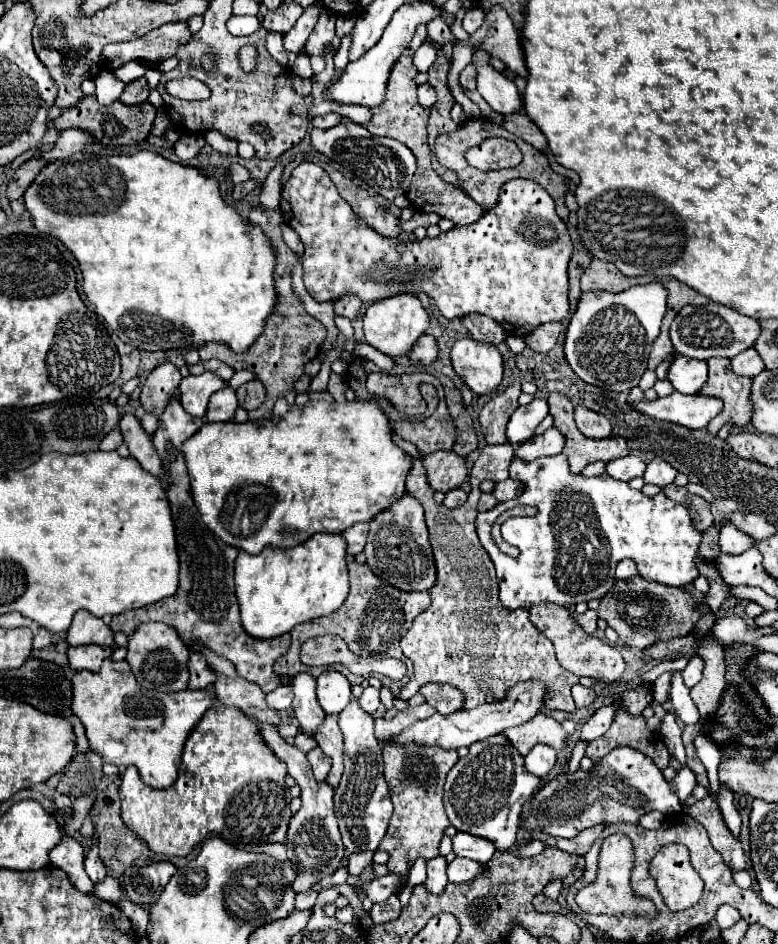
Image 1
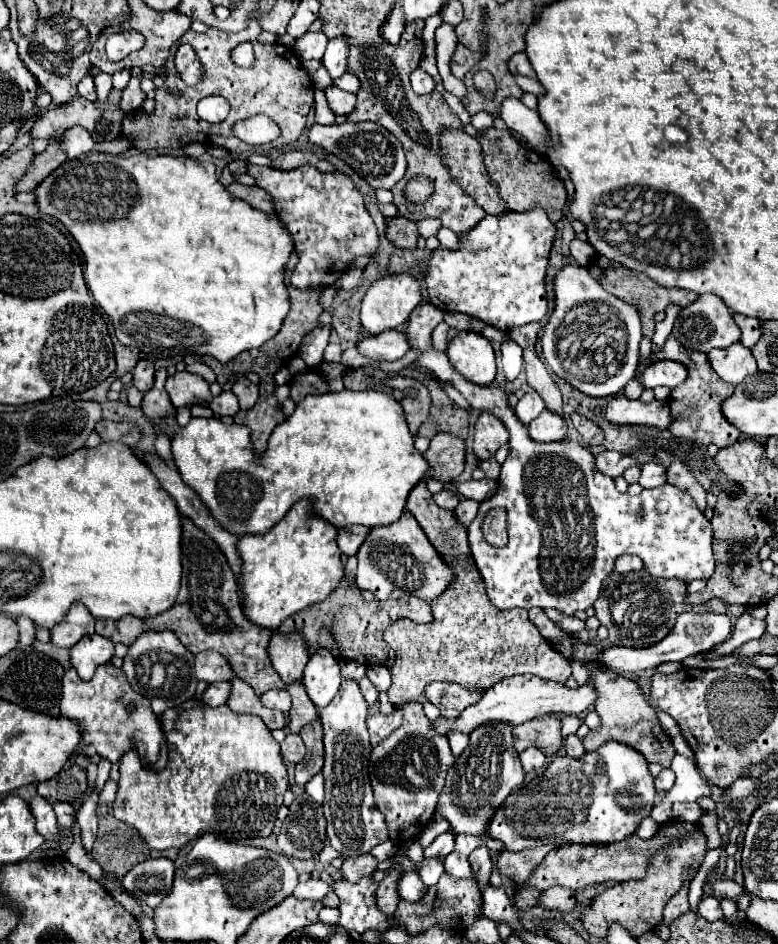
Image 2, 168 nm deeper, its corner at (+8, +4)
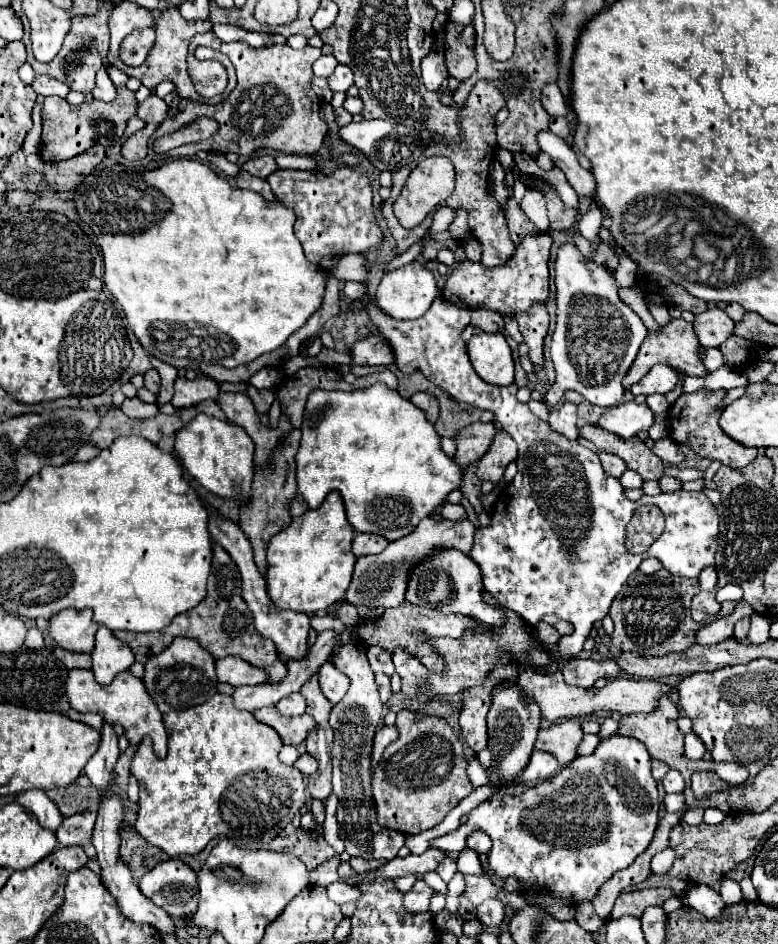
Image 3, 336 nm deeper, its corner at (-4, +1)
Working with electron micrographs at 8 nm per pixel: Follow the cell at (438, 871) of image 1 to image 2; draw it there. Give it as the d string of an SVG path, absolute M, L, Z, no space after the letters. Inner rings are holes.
M440 857L424 859L424 861L422 861L422 867L420 867L420 871L418 871L418 875L420 875L420 879L422 879L422 883L424 883L426 887L436 885L442 873L444 873L444 865L442 865L442 859L440 859Z

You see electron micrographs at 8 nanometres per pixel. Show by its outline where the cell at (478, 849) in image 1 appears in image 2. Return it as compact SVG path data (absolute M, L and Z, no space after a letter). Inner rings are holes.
M446 831L446 833L438 835L430 847L424 849L424 857L446 857L454 849L454 845L456 845L454 833Z

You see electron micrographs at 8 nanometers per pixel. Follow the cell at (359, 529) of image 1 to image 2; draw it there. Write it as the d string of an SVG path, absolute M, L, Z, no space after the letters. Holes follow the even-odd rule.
M348 525L344 529L338 529L338 547L344 555L356 555L358 547L368 535L368 527L364 525Z

